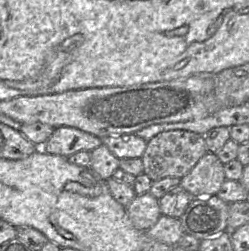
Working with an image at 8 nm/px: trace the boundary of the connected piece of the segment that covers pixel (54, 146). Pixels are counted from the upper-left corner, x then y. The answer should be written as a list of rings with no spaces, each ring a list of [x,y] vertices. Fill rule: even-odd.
[[[62,126],[54,129],[50,138],[41,148],[49,154],[68,158],[79,151],[91,152],[102,144],[102,139],[88,132]]]

